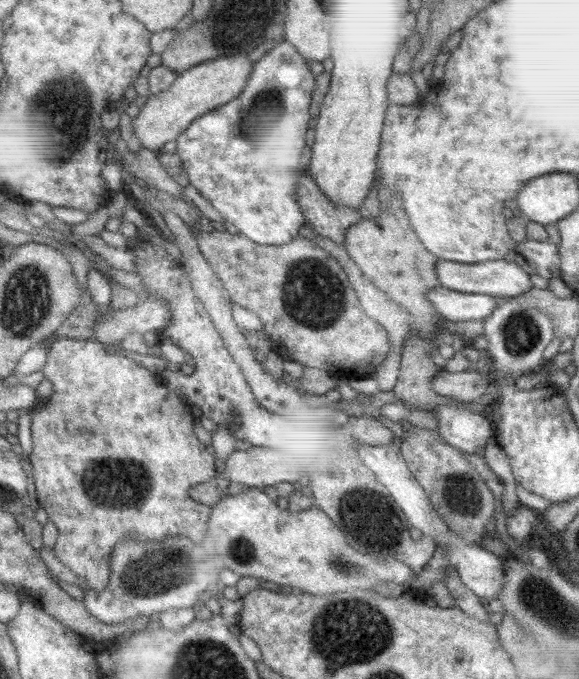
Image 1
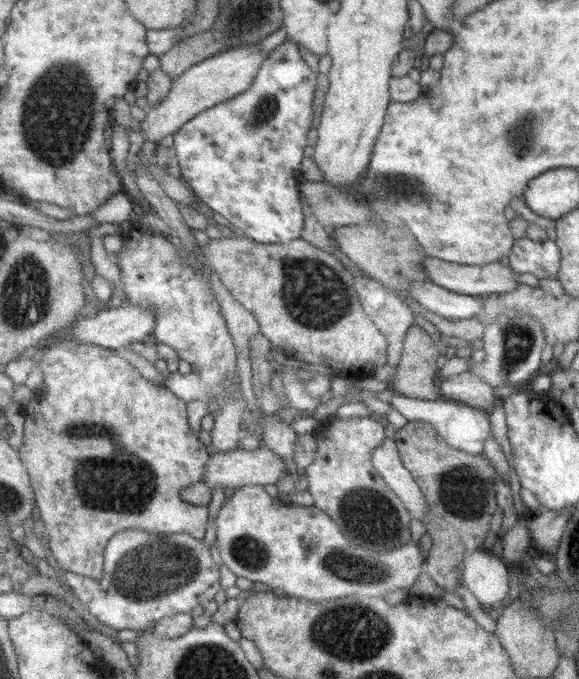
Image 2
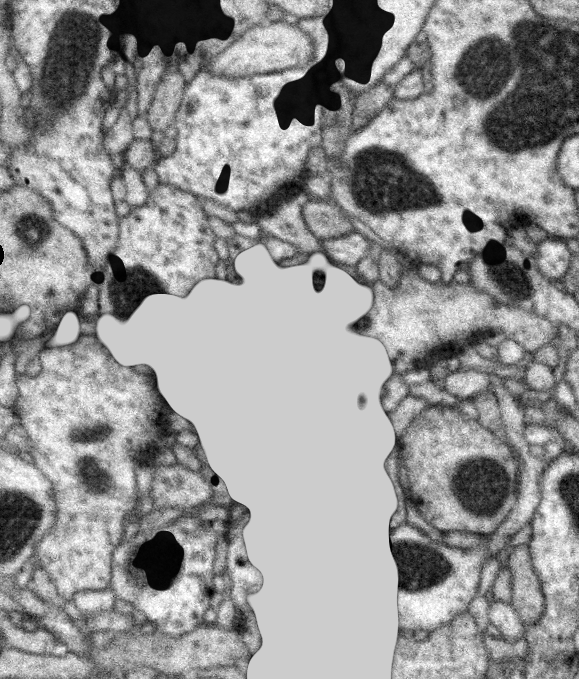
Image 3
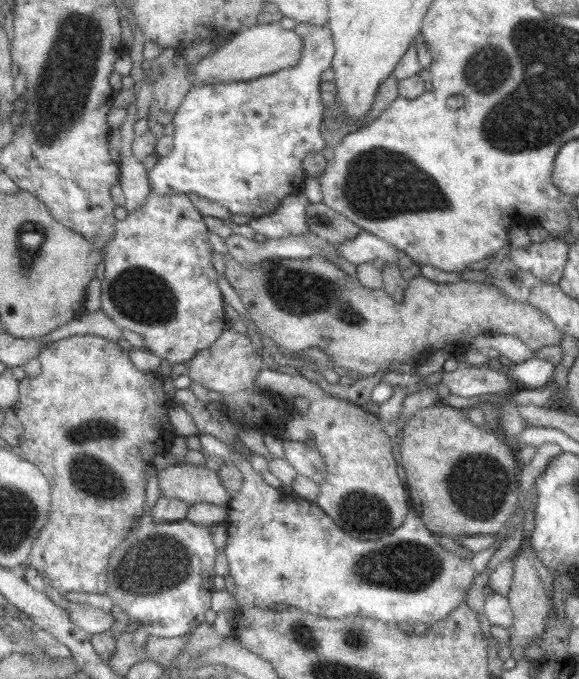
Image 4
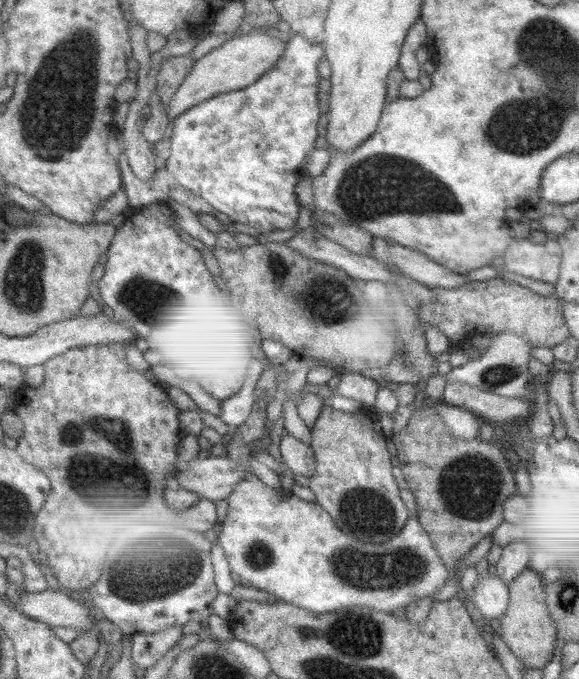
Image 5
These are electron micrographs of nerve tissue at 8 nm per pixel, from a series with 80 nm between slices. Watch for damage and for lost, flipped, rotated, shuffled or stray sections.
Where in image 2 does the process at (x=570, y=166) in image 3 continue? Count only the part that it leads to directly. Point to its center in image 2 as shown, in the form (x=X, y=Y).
(x=555, y=192)

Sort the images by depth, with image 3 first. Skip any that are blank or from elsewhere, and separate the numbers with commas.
3, 4, 5, 2, 1

